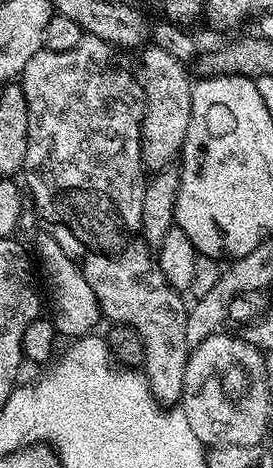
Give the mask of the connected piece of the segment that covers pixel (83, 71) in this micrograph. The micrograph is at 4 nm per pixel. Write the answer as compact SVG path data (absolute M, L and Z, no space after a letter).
M84 34L81 42L73 46L73 50L49 50L43 49L33 58L29 58L29 63L25 66L21 77L23 93L25 94L25 106L29 106L29 146L25 150L25 162L21 173L22 179L27 179L25 183L26 191L29 193L30 203L35 205L35 215L41 221L42 227L61 246L61 250L75 262L81 270L85 282L89 282L89 290L99 303L99 310L104 321L111 324L124 324L137 334L143 343L143 366L142 373L147 377L149 390L155 395L156 400L163 406L175 406L182 401L183 387L185 386L185 366L189 355L189 345L185 338L185 322L187 321L188 301L183 301L180 289L169 286L169 282L159 269L158 259L153 255L152 249L148 247L146 238L142 234L142 196L146 192L148 183L148 173L143 166L141 158L141 142L143 141L143 85L129 69L123 65L123 60L110 44L106 44L101 38Z

